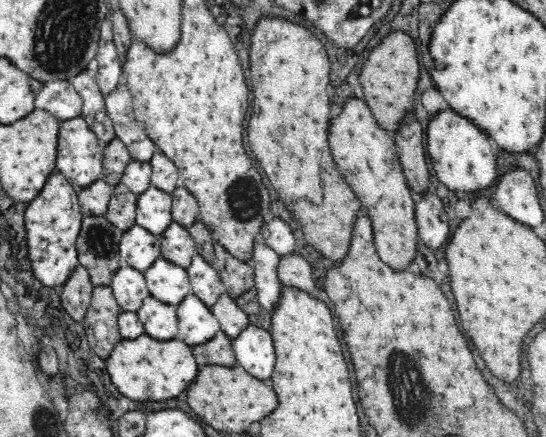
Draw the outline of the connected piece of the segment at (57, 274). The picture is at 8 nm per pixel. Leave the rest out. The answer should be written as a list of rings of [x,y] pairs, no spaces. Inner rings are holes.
[[[60,172],[48,176],[44,188],[27,204],[25,229],[28,235],[28,253],[36,279],[47,287],[63,285],[71,278],[79,265],[76,242],[81,234],[83,215],[79,205],[79,193]]]

